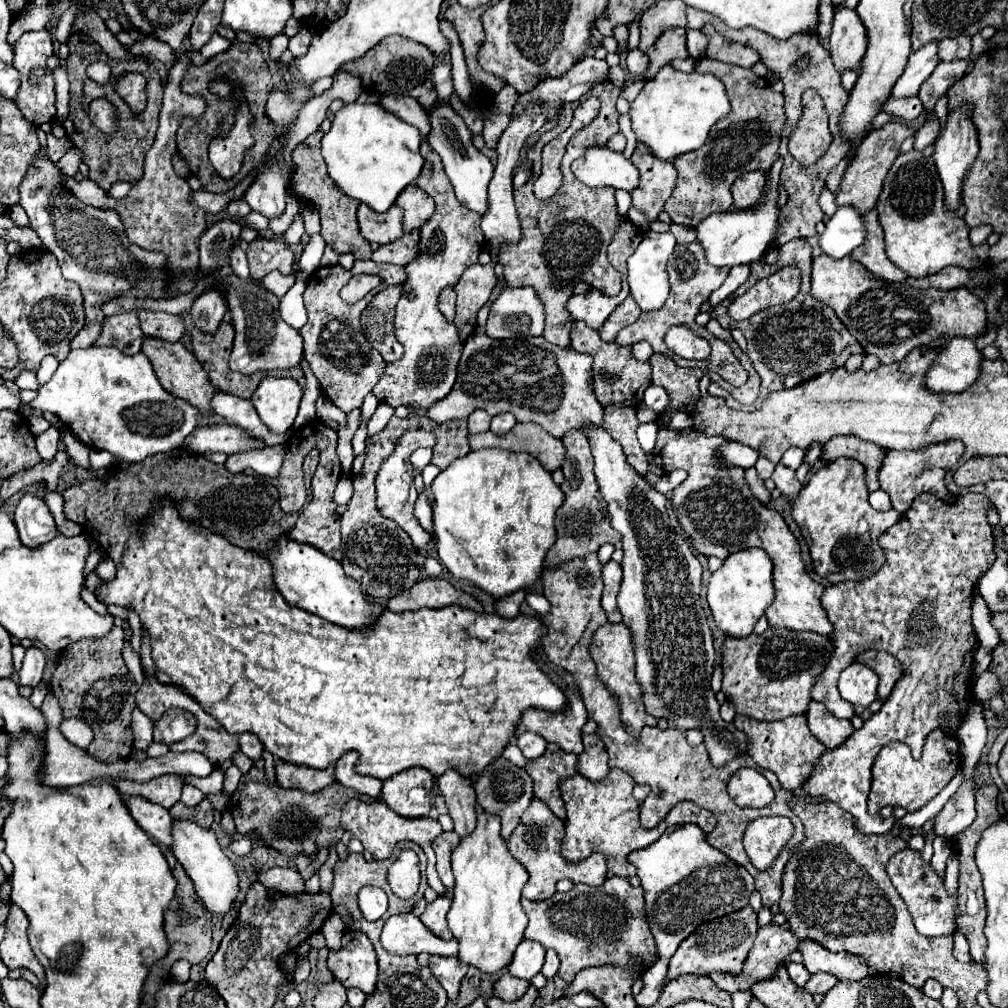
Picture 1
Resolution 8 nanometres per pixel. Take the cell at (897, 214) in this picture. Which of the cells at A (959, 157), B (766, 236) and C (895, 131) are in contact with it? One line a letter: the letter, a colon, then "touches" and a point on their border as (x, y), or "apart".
A: touches (942, 186)
B: apart
C: touches (884, 180)

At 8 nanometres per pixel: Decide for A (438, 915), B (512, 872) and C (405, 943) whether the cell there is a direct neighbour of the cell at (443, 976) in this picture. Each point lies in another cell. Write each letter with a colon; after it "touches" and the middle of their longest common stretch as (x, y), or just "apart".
A: apart
B: touches (463, 962)
C: touches (444, 956)

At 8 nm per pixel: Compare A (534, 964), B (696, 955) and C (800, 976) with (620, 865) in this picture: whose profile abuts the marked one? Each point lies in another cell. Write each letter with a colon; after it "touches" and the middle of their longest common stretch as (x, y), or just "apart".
A: apart
B: apart
C: apart

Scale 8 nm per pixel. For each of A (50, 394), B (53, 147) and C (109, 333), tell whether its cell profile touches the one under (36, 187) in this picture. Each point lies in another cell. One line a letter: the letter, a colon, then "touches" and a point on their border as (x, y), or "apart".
A: touches (81, 348)
B: touches (48, 157)
C: touches (99, 331)

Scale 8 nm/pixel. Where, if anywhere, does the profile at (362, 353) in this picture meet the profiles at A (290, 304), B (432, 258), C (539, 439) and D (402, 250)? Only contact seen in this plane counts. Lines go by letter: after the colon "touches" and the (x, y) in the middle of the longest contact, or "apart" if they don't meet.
A: touches (304, 304)
B: touches (378, 379)
C: apart
D: touches (386, 264)

